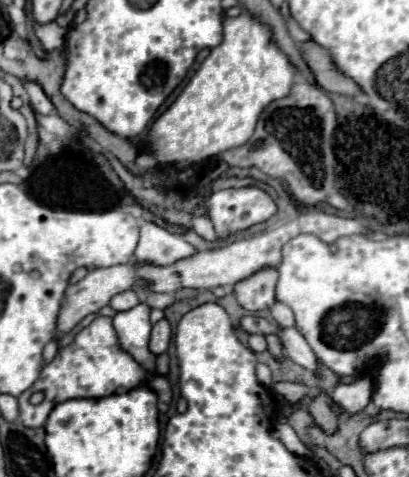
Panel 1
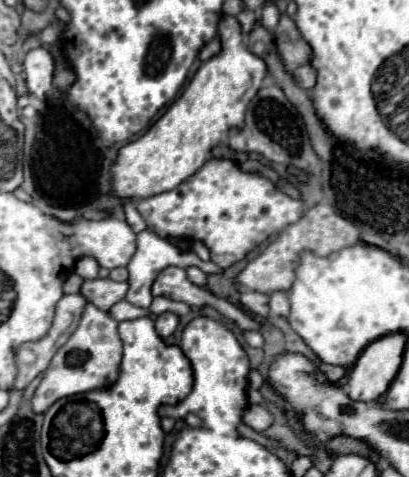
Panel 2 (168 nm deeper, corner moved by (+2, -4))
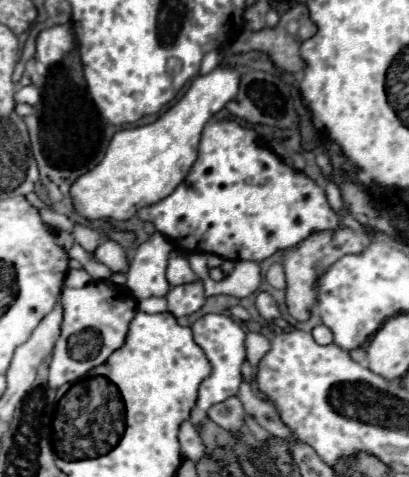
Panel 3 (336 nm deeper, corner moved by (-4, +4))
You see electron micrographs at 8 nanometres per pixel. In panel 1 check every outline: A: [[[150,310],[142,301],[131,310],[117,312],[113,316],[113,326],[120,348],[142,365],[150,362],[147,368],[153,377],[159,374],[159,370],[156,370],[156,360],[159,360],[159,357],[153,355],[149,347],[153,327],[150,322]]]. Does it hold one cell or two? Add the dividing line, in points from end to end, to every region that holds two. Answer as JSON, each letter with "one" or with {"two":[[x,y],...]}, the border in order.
{"A":"one"}

